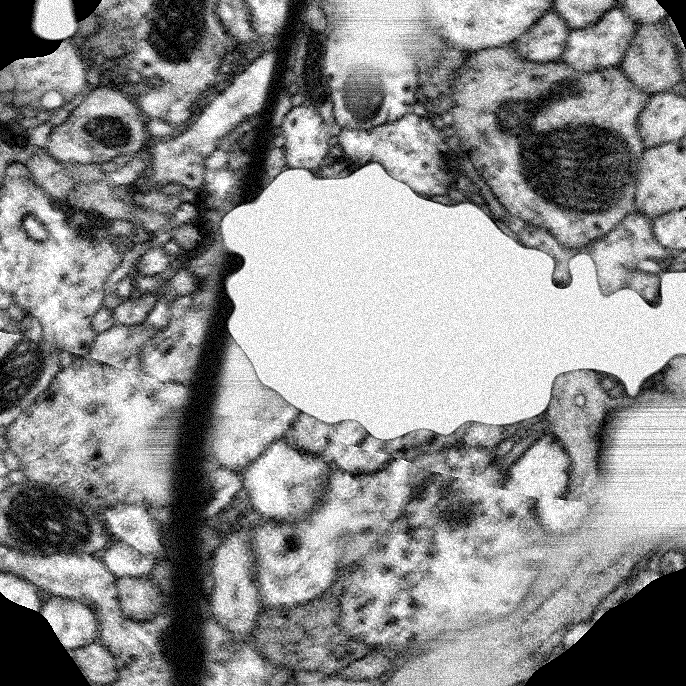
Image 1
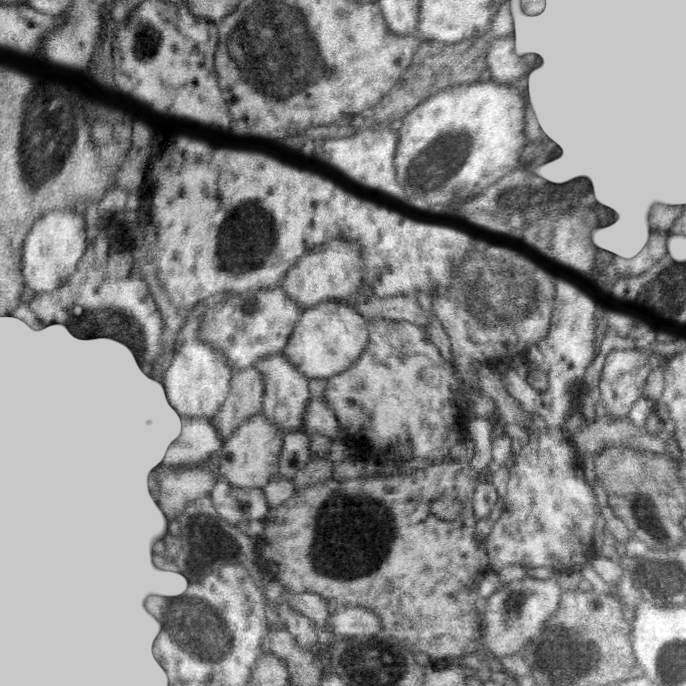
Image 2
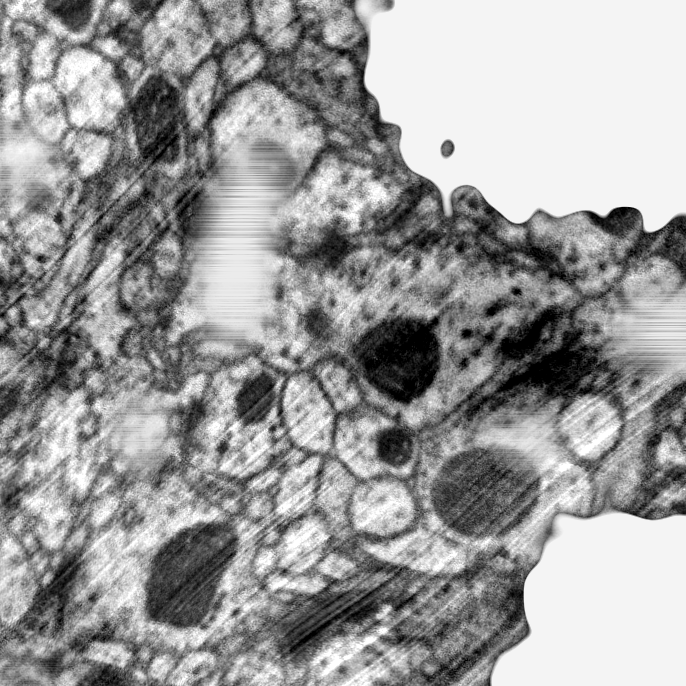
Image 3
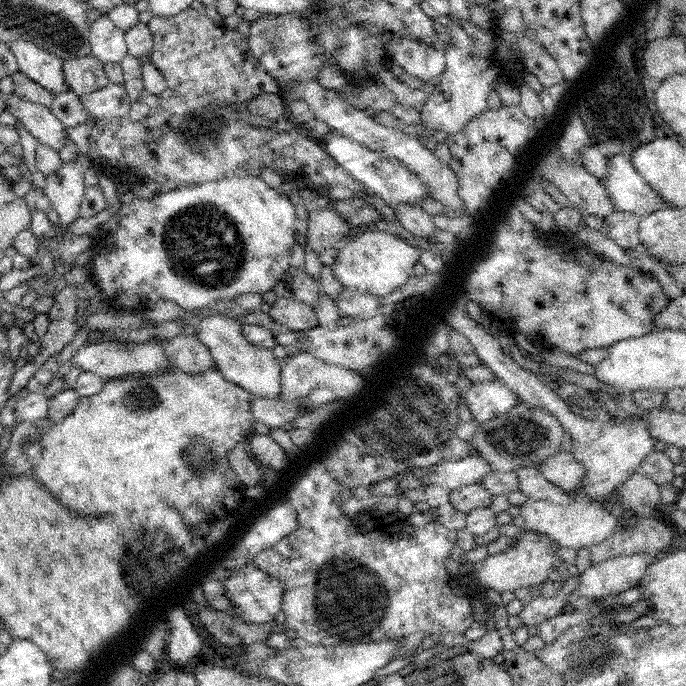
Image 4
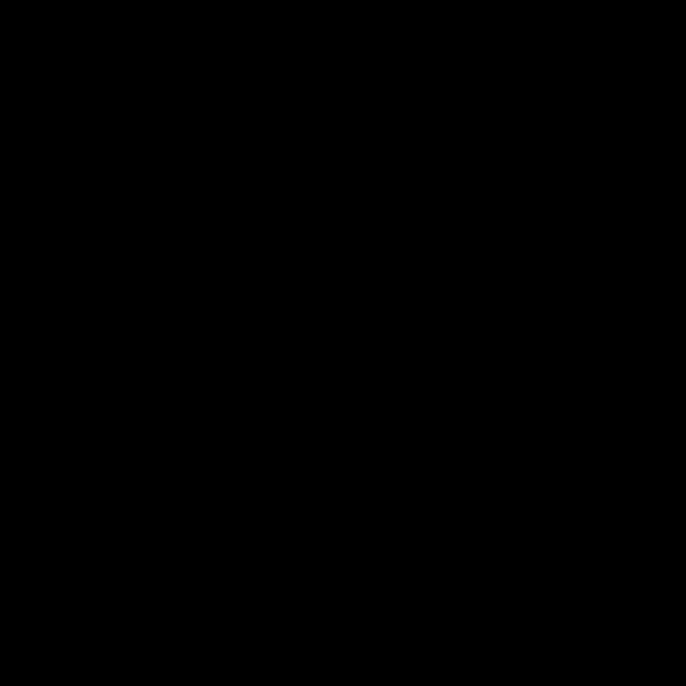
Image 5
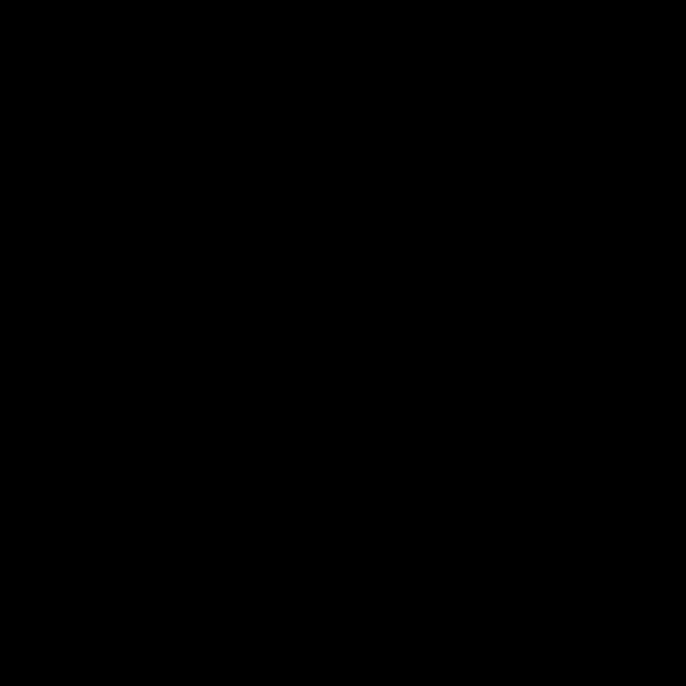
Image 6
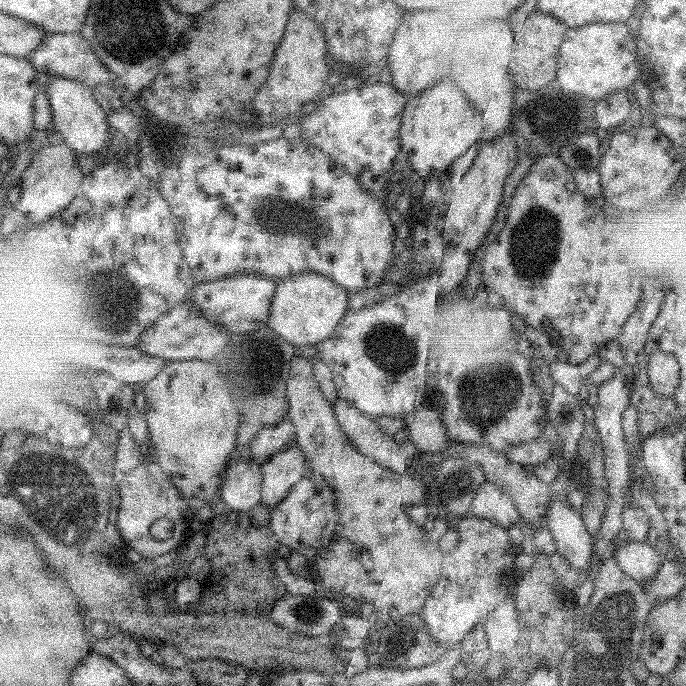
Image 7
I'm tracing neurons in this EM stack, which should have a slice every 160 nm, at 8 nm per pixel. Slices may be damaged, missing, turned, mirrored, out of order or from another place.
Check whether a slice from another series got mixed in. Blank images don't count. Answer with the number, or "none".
4

